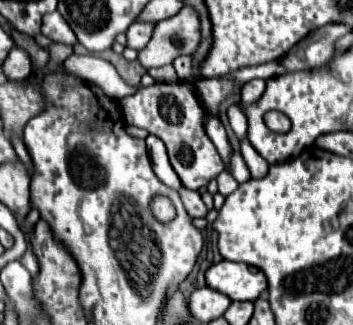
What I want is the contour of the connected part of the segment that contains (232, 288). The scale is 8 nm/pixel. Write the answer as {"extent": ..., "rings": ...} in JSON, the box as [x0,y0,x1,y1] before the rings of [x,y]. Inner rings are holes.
{"extent":[207,260,267,300],"rings":[[[223,260],[207,270],[207,286],[233,300],[255,300],[267,290],[267,278],[255,266]]]}

